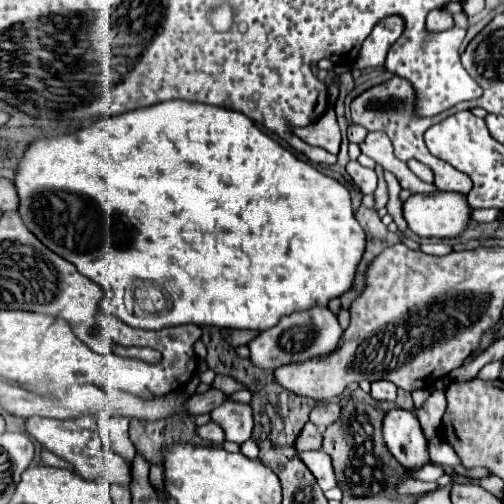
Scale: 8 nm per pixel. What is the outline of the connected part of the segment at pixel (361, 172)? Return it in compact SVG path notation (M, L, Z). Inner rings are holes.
M348 162L346 172L350 174L352 182L360 188L362 194L372 194L376 190L376 172L374 170L364 168L358 162Z

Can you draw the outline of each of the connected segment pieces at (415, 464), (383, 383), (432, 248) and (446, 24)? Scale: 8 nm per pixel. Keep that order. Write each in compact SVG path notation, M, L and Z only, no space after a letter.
M390 410L384 416L384 440L392 456L406 470L420 470L430 462L424 430L408 410Z
M380 380L380 382L372 382L372 392L370 394L378 402L384 402L384 400L394 402L396 396L398 396L398 388L388 380Z
M422 242L420 250L426 252L426 254L438 254L438 256L444 256L444 254L450 254L454 248L452 248L450 244L444 244L444 242Z
M442 8L442 10L432 10L430 14L428 14L428 18L426 18L426 28L428 28L428 32L444 32L444 30L448 30L448 28L452 28L454 26L454 18L452 18L452 14L446 10L446 8Z

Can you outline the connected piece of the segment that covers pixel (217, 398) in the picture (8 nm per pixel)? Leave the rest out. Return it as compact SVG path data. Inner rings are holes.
M210 388L207 392L202 394L195 393L192 398L188 400L188 412L196 414L206 414L211 412L215 407L220 406L228 396L222 390L214 390Z

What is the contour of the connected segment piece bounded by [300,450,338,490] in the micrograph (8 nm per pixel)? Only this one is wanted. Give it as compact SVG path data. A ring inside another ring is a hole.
M322 450L300 452L300 458L312 470L312 474L316 476L322 490L330 490L330 488L338 486L338 480L336 480L334 468L332 468L332 458L326 452L322 452Z

